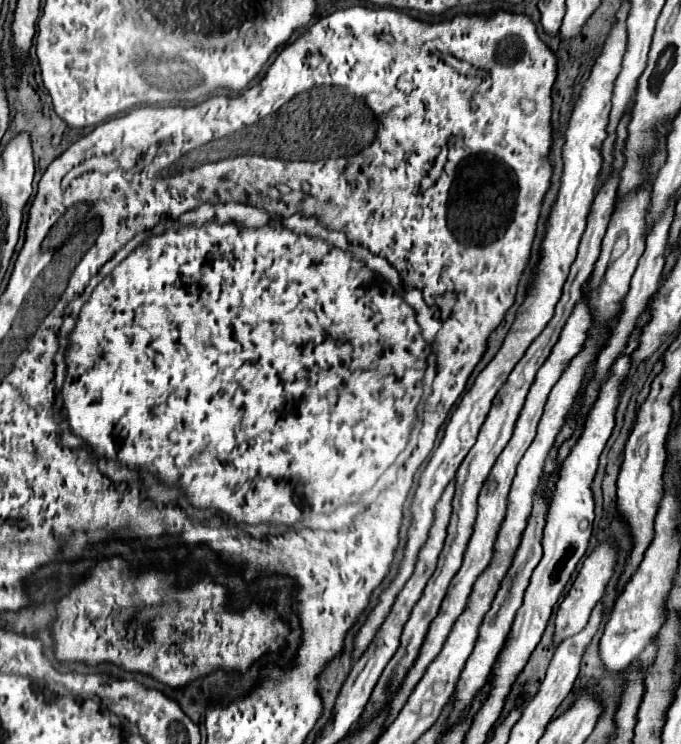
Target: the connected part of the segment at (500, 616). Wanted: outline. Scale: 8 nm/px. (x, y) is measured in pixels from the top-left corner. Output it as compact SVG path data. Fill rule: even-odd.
M537 490L535 492L535 508L531 512L531 524L527 524L527 532L523 534L523 544L519 546L519 556L515 556L515 564L511 564L511 572L507 572L507 580L503 580L503 588L499 588L499 592L495 596L495 604L491 606L491 612L487 612L487 616L483 620L483 628L479 628L479 640L475 644L475 650L471 652L471 656L459 676L459 684L455 686L455 690L459 692L459 700L455 700L455 712L451 712L451 720L449 720L447 728L451 724L455 724L455 720L459 716L463 716L463 708L467 708L467 704L471 704L471 696L475 696L475 692L479 692L479 688L483 686L483 680L487 680L487 676L495 664L495 658L499 656L499 652L507 640L515 612L523 604L523 594L525 594L525 588L529 586L529 578L543 556L543 548L541 548L543 528L545 528L545 516L543 516L543 504L539 504L539 490Z

